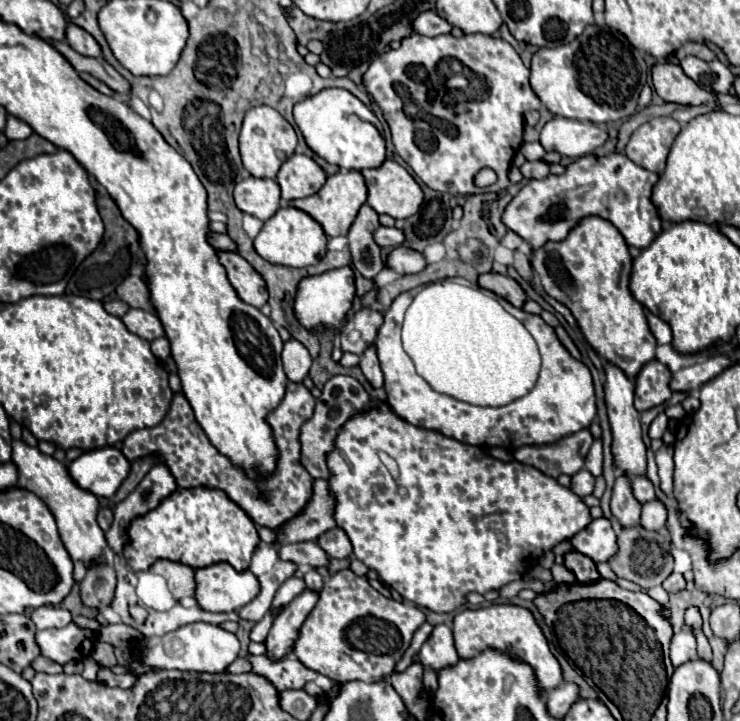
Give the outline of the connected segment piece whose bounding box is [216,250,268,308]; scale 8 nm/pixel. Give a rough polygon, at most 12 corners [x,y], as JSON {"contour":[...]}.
{"contour":[[216,250],[240,300],[262,308],[262,276],[236,252]]}

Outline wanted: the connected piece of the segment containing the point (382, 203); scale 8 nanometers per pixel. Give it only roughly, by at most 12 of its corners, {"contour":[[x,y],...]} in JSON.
{"contour":[[394,160],[362,170],[368,204],[378,214],[408,218],[424,194]]}

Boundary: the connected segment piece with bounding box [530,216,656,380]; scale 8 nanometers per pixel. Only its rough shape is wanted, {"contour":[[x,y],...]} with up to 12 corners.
{"contour":[[584,218],[530,264],[604,362],[632,380],[656,338],[632,256]]}

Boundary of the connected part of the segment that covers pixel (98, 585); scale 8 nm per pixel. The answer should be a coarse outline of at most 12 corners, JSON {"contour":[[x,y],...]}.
{"contour":[[92,566],[80,582],[80,600],[102,610],[112,604],[114,568]]}

